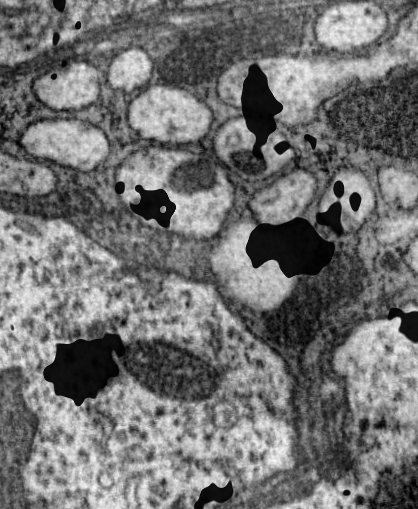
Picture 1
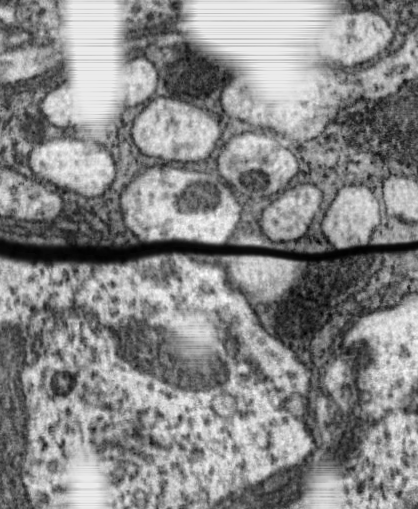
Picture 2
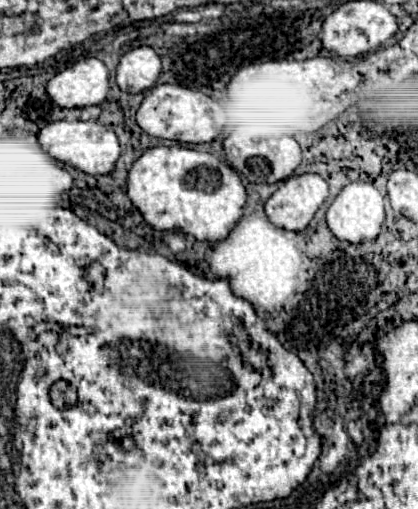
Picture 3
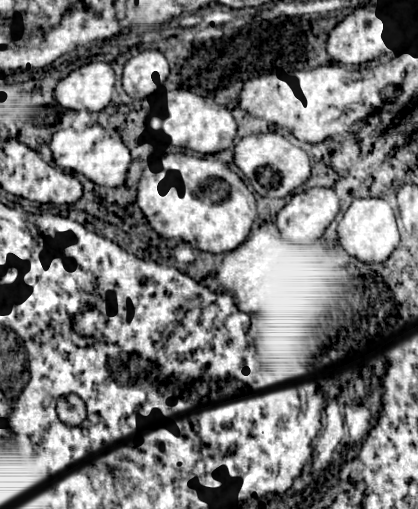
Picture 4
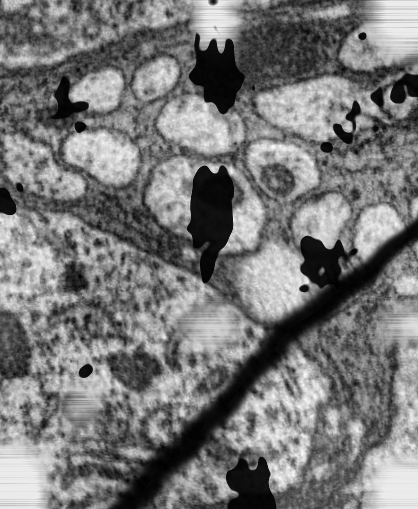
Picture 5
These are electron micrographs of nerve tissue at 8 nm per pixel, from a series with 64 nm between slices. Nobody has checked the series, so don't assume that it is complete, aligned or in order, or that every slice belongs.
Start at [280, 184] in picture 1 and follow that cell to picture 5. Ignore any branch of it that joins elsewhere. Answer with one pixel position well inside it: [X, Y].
[319, 220]

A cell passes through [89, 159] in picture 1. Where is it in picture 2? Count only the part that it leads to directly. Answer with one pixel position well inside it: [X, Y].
[83, 166]

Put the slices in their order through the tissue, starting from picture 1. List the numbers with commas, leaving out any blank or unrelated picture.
1, 2, 3, 4, 5

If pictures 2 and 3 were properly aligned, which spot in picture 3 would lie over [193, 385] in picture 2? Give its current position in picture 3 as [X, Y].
[193, 396]

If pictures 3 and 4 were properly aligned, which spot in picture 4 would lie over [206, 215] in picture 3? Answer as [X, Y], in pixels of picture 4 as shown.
[211, 225]

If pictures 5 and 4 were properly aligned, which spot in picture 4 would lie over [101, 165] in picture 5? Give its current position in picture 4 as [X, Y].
[97, 165]

